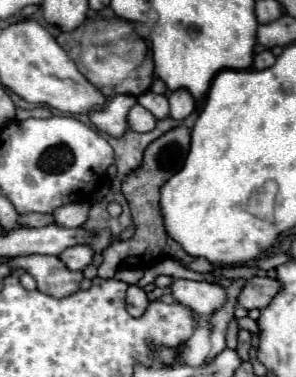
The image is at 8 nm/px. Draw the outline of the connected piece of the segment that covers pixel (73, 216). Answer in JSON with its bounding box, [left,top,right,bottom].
[52,203,90,227]

